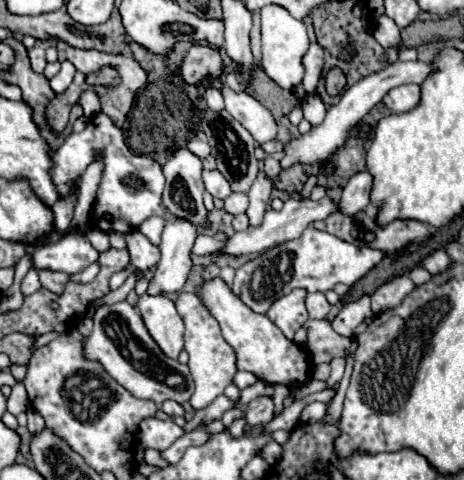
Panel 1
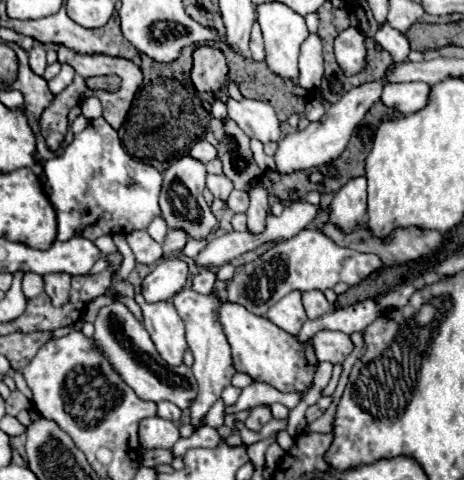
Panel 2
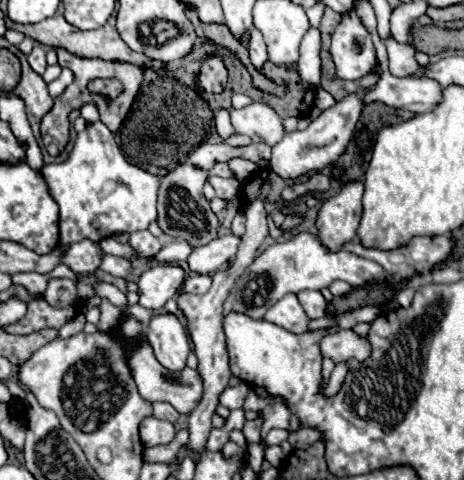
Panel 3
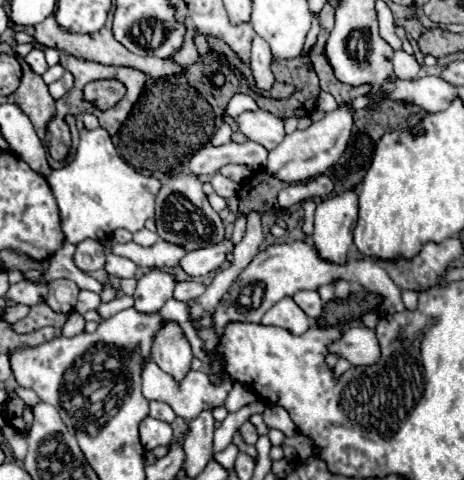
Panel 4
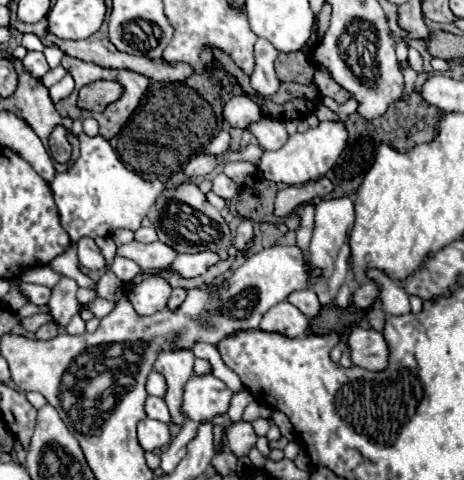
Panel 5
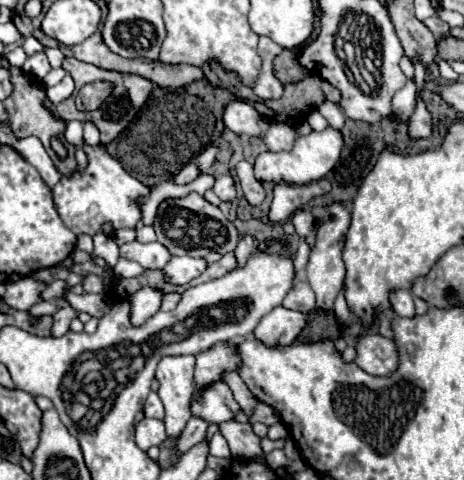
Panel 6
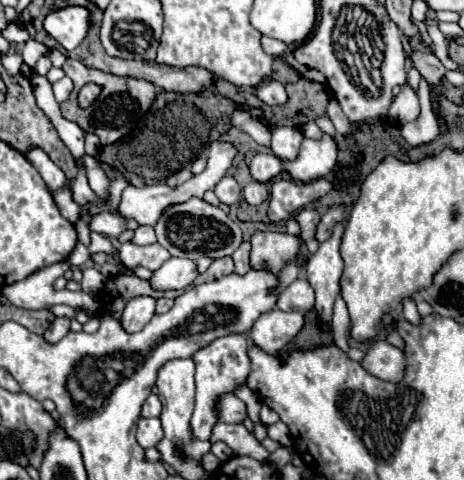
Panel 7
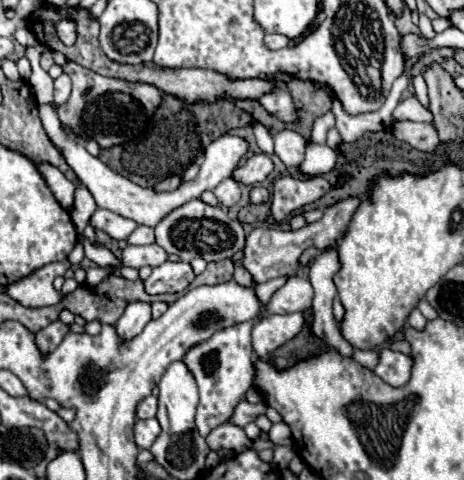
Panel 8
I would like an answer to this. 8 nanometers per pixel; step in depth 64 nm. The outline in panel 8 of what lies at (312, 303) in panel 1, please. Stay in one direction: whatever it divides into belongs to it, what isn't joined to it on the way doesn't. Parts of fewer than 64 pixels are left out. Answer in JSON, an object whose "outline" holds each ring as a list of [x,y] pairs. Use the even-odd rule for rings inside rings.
{"outline":[[[290,276],[288,282],[270,298],[264,312],[290,314],[304,312],[312,306],[312,284],[306,278]]]}

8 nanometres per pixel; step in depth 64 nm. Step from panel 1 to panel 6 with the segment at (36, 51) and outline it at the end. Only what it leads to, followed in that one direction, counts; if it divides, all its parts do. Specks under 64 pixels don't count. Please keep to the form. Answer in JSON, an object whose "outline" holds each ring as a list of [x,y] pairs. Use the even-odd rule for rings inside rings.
{"outline":[[[36,52],[36,54],[28,56],[26,62],[24,62],[24,66],[22,66],[22,70],[24,70],[24,74],[28,74],[32,80],[38,80],[38,82],[40,82],[40,80],[50,72],[50,64],[48,64],[48,60],[46,60],[46,54],[44,54],[44,52]]]}

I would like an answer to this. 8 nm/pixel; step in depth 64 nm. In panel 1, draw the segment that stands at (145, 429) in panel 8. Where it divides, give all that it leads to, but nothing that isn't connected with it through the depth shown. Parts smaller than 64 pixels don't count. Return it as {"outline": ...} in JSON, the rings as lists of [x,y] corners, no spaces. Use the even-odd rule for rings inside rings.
{"outline":[[[146,418],[140,422],[136,432],[136,442],[140,448],[154,448],[154,450],[166,450],[172,442],[176,442],[180,436],[184,436],[184,428],[180,428],[172,420],[158,420],[158,418]]]}

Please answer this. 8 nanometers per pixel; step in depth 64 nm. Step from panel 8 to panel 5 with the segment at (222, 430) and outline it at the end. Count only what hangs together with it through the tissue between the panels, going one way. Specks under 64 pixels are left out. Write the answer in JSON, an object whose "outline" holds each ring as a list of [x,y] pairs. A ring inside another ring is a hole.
{"outline":[[[234,422],[234,426],[228,430],[228,448],[240,458],[250,452],[250,448],[256,444],[258,436],[250,422]]]}

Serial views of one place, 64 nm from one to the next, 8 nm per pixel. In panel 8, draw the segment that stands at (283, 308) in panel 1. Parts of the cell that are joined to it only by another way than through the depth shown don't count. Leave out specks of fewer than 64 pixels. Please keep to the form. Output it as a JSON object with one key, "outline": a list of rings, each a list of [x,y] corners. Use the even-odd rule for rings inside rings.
{"outline":[[[300,312],[292,314],[266,314],[252,328],[252,344],[254,352],[262,358],[268,358],[276,348],[292,340],[304,324],[304,316]]]}

